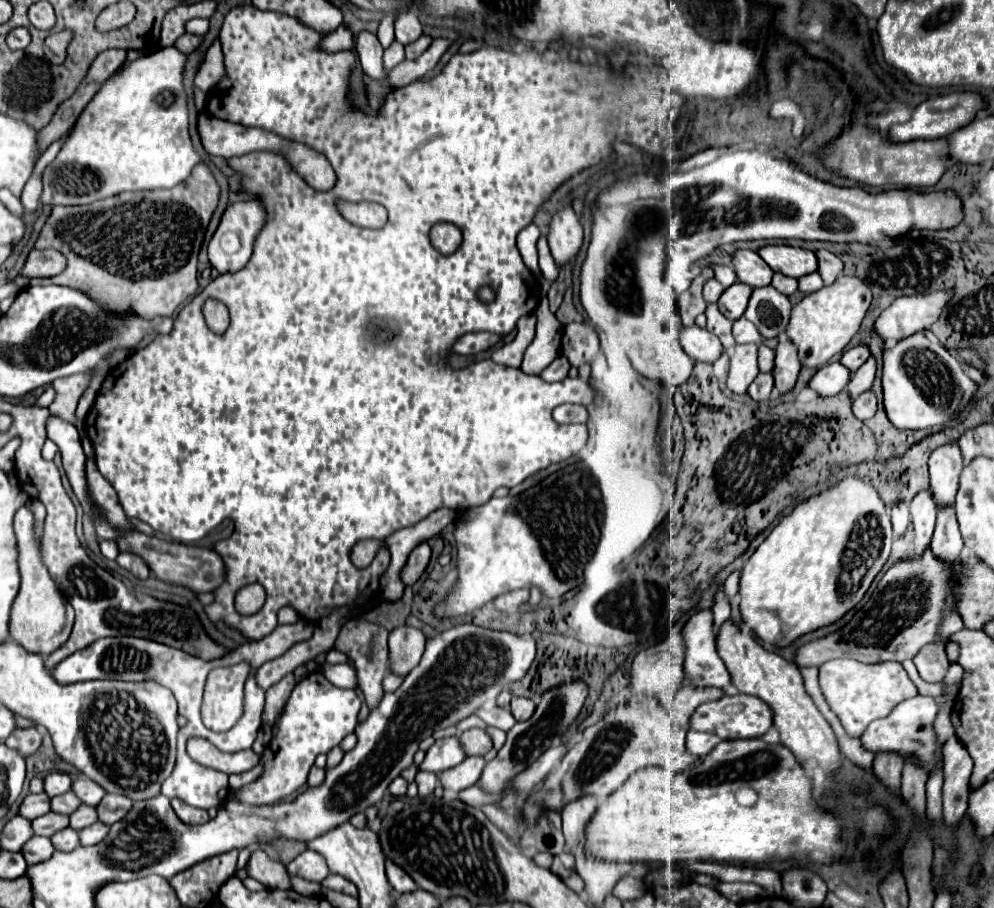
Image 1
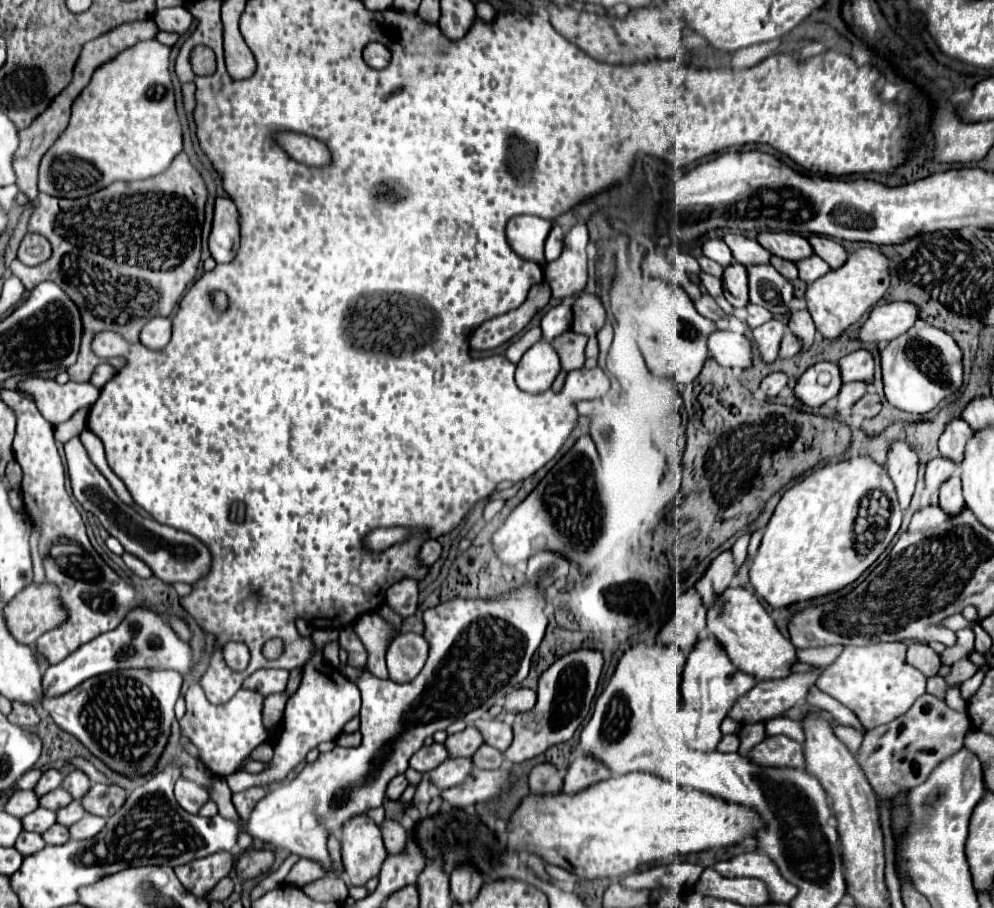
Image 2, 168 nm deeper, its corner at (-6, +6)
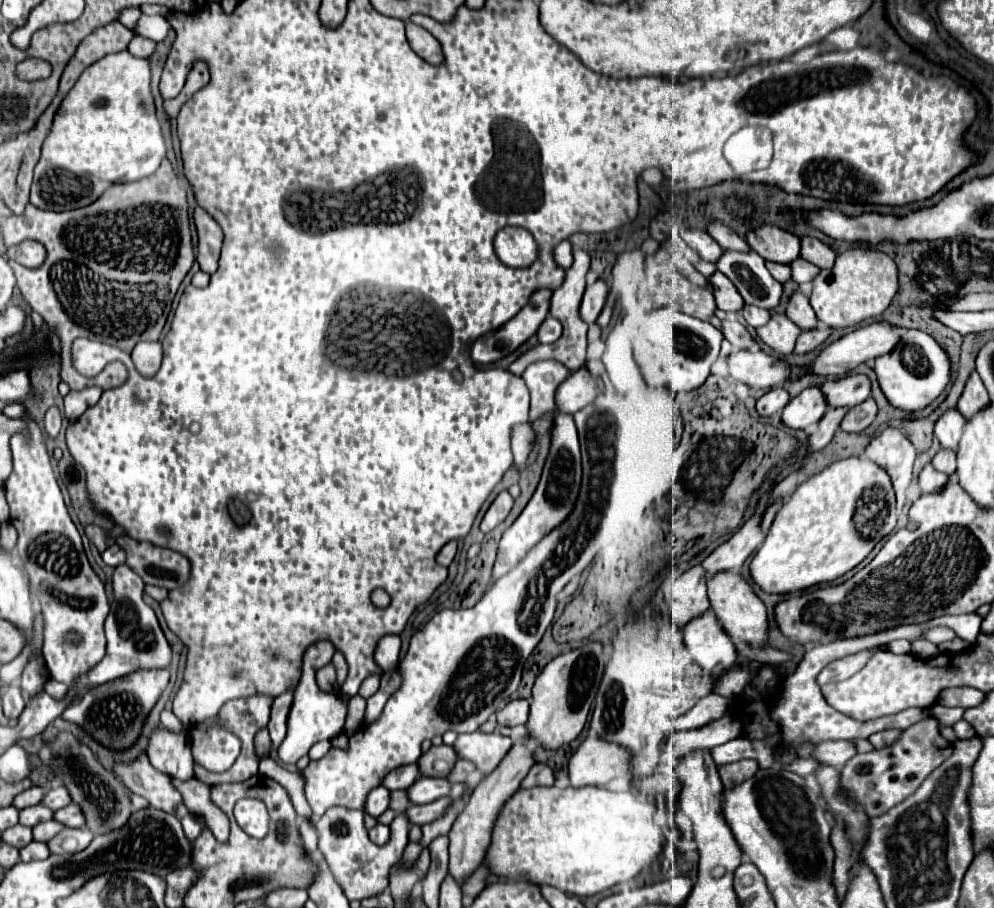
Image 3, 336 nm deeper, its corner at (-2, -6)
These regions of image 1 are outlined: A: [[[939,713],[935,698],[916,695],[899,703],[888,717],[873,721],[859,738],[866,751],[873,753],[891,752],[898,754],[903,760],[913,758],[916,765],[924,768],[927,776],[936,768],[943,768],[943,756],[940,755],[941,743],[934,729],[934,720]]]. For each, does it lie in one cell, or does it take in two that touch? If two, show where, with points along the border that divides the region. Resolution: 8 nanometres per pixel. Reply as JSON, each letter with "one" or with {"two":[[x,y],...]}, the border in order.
{"A":"one"}

